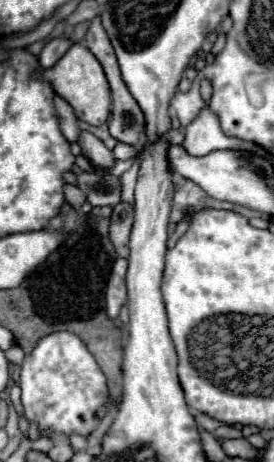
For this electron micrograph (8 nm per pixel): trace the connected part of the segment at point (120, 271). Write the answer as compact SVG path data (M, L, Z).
M118 257L114 261L112 273L110 273L110 281L108 281L108 289L106 289L106 313L116 319L122 305L128 301L128 293L126 293L126 269L128 269L128 261Z

